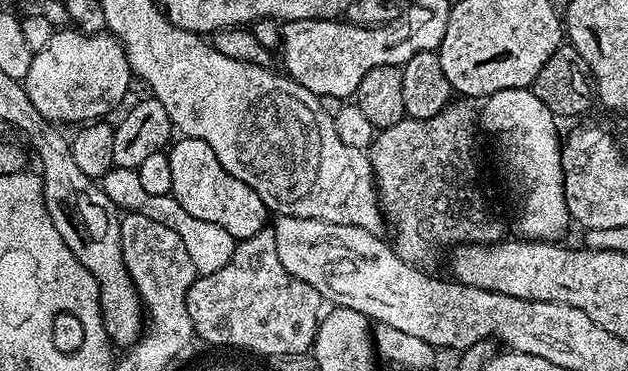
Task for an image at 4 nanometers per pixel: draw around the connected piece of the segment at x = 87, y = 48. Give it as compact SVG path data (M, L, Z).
M57 28L49 34L47 44L43 44L43 48L34 53L33 59L31 60L31 68L27 68L27 76L23 80L24 88L31 98L33 104L42 116L53 123L66 126L65 124L87 124L91 121L106 117L105 115L109 110L113 110L121 101L125 98L125 93L129 90L129 78L131 79L131 71L129 69L129 61L125 55L125 49L121 46L120 40L113 37L108 32L102 32L100 34L83 34L80 29L77 28Z

